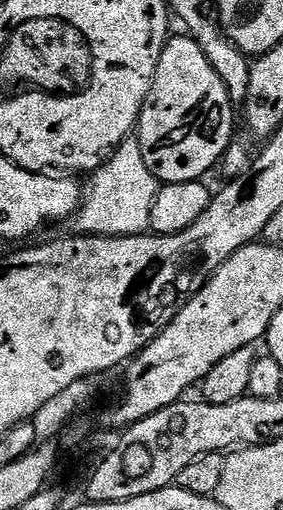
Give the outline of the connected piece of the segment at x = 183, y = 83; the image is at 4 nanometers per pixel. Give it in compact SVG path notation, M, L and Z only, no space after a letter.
M191 36L185 38L170 37L165 50L159 56L157 71L149 89L145 106L141 110L141 118L137 122L135 137L139 148L143 148L143 161L156 176L158 183L179 184L204 179L205 173L212 166L216 167L225 156L229 143L234 141L233 110L235 103L229 99L223 80L211 68L211 60L203 56L203 48Z

